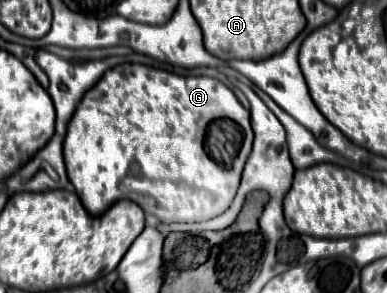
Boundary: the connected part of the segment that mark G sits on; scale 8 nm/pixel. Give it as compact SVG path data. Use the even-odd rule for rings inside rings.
M122 63L122 65L116 65L114 69L106 71L102 75L102 79L82 97L74 117L68 123L68 133L64 137L64 163L66 163L68 179L72 181L74 189L76 189L76 195L82 199L82 205L86 207L86 211L90 215L102 215L102 211L106 211L112 203L118 201L116 197L128 197L130 201L138 203L146 213L152 213L158 221L164 221L164 223L172 223L172 221L178 221L178 223L206 221L206 219L212 219L212 217L220 215L222 211L226 211L230 207L230 203L232 203L232 199L238 191L238 185L240 185L240 173L242 173L246 155L238 157L238 153L236 153L238 145L240 145L238 141L242 141L242 127L238 123L250 123L250 113L242 107L242 103L236 99L236 95L222 81L212 79L212 77L180 77L180 75L168 73L164 69L154 69L154 67L146 67L146 65L138 65L138 63ZM204 133L206 133L206 149L208 149L208 155L212 159L206 155L204 145L202 145ZM232 161L234 161L234 167L230 167L230 169L224 167L224 165L218 165L218 163L232 163Z

